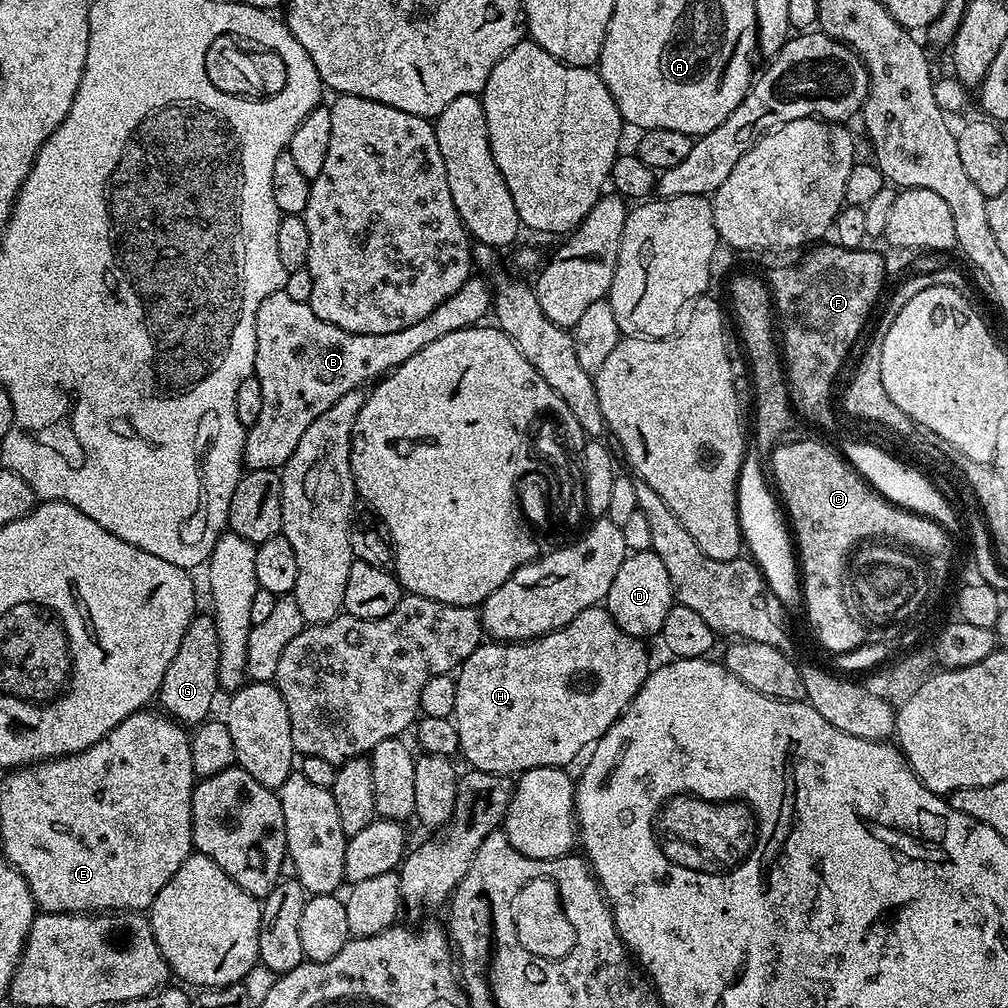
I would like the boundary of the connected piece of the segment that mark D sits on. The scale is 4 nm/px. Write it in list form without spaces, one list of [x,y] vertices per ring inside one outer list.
[[[651,550],[629,552],[622,566],[618,566],[618,575],[610,585],[606,601],[608,613],[616,625],[631,636],[655,637],[662,630],[662,622],[666,622],[666,614],[670,614],[673,603],[670,574],[666,574],[662,558],[658,558],[658,554]]]

